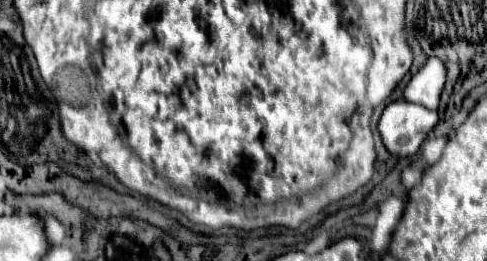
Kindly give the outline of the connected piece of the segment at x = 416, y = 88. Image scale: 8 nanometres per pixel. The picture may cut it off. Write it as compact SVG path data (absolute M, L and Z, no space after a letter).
M430 57L428 63L406 85L404 99L410 103L424 105L426 109L438 109L444 79L446 79L444 63L436 57Z

